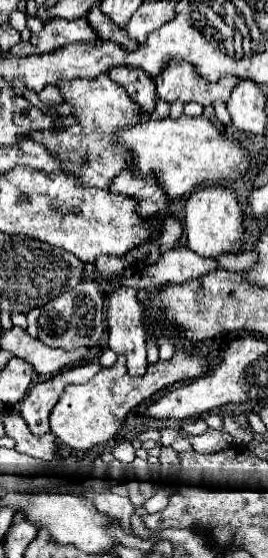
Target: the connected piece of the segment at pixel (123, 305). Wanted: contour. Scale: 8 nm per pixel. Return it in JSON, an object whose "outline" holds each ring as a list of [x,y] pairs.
{"outline":[[[118,288],[108,304],[108,346],[120,356],[126,356],[130,376],[146,374],[146,326],[144,306],[136,298],[136,290]]]}

